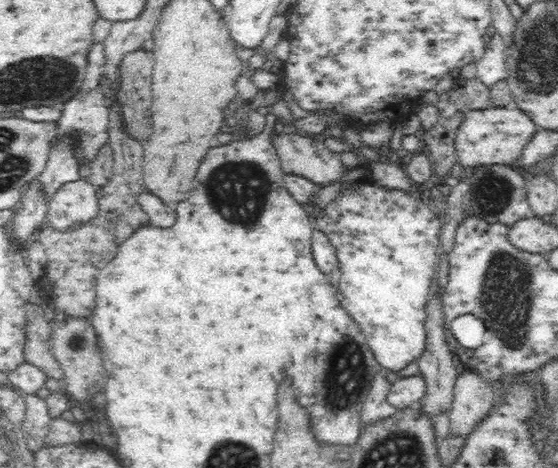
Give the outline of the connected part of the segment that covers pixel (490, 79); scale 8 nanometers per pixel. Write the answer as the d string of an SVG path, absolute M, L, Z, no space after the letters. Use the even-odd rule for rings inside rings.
M495 32L491 35L483 56L476 61L476 78L489 88L505 80L508 77L507 56L504 40L498 32Z

